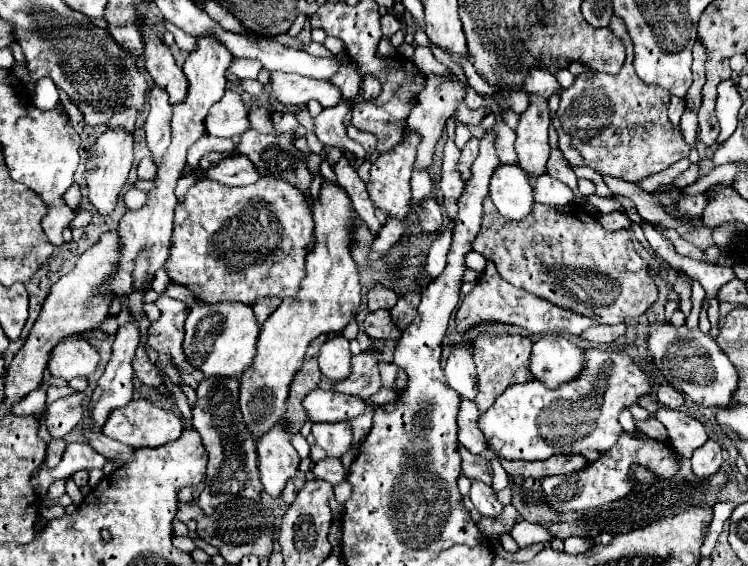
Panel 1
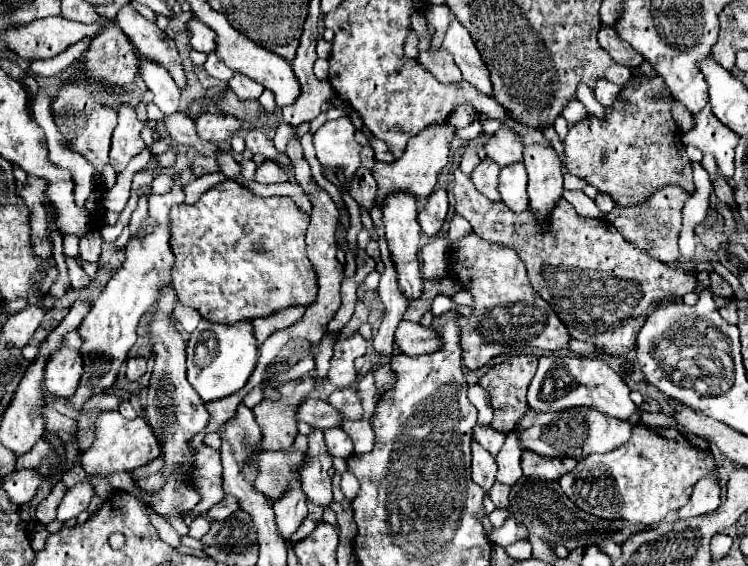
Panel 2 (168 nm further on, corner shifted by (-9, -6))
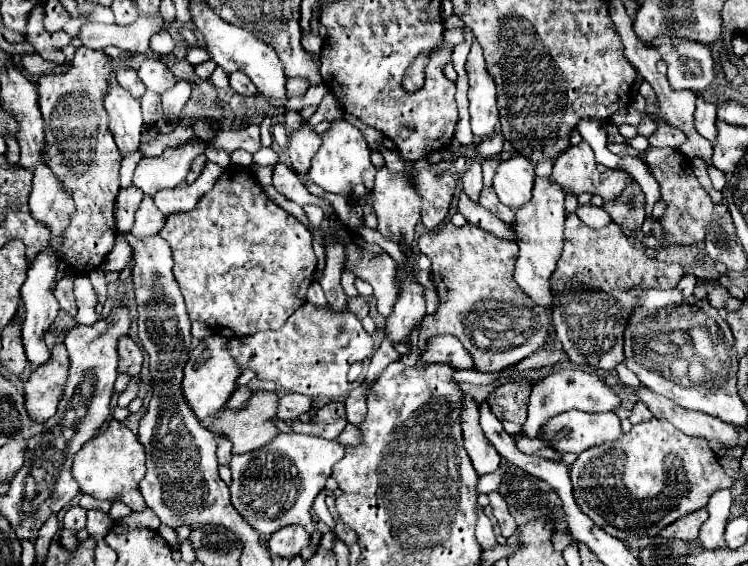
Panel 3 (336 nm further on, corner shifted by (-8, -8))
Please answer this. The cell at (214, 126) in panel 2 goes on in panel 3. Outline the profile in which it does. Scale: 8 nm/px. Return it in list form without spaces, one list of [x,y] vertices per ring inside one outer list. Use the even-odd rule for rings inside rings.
[[[193,138],[189,144],[167,148],[161,156],[141,158],[133,174],[133,184],[149,196],[159,188],[175,188],[185,180],[191,162],[203,154],[203,150],[205,144],[199,138]]]

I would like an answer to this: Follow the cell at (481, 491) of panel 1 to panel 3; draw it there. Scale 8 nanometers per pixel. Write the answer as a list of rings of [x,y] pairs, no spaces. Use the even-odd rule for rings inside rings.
[[[469,394],[463,398],[463,412],[461,412],[461,426],[463,426],[463,444],[473,462],[473,468],[479,476],[495,472],[499,468],[501,456],[485,438],[479,426],[479,410],[477,404]]]

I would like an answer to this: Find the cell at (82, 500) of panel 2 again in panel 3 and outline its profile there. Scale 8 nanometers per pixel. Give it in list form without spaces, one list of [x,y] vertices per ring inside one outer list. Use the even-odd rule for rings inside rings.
[[[75,504],[75,506],[71,506],[69,510],[67,510],[67,514],[65,514],[65,518],[63,518],[63,526],[65,528],[69,528],[69,530],[73,530],[73,532],[77,532],[77,530],[81,530],[81,528],[85,528],[85,514],[87,514],[87,510],[85,508],[81,508],[79,504]]]

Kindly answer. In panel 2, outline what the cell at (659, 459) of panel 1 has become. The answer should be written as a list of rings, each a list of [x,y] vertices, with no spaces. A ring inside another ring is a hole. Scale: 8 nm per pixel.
[[[634,426],[630,440],[606,454],[590,454],[558,482],[564,494],[584,512],[604,520],[628,520],[654,526],[668,512],[688,504],[694,484],[704,474],[718,476],[718,464],[710,450],[696,448],[676,428]]]

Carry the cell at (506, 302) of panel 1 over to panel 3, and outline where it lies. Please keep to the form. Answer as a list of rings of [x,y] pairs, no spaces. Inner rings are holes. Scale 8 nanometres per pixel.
[[[449,222],[443,230],[423,234],[417,248],[431,258],[431,274],[439,296],[437,312],[423,320],[419,348],[431,336],[453,334],[471,354],[477,372],[501,372],[541,350],[553,336],[545,308],[537,308],[513,280],[519,250],[513,240],[499,240],[473,224],[457,228]]]

